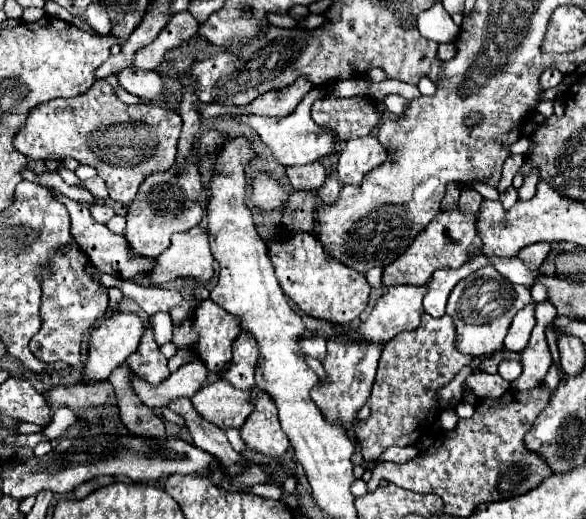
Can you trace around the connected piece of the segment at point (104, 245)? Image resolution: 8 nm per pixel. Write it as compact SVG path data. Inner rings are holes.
M48 186L50 194L56 198L56 200L62 200L62 204L66 206L68 214L70 214L70 234L72 238L76 240L76 244L80 246L82 252L86 252L86 256L90 258L92 264L98 264L98 268L106 270L110 276L118 276L120 280L130 280L134 278L136 274L142 274L142 272L148 272L152 266L154 266L154 260L142 260L140 256L130 256L130 250L126 248L126 238L120 236L120 234L114 234L110 232L104 224L98 224L90 212L88 212L88 206L86 204L80 204L76 200L70 200L66 196L62 196L56 188Z

